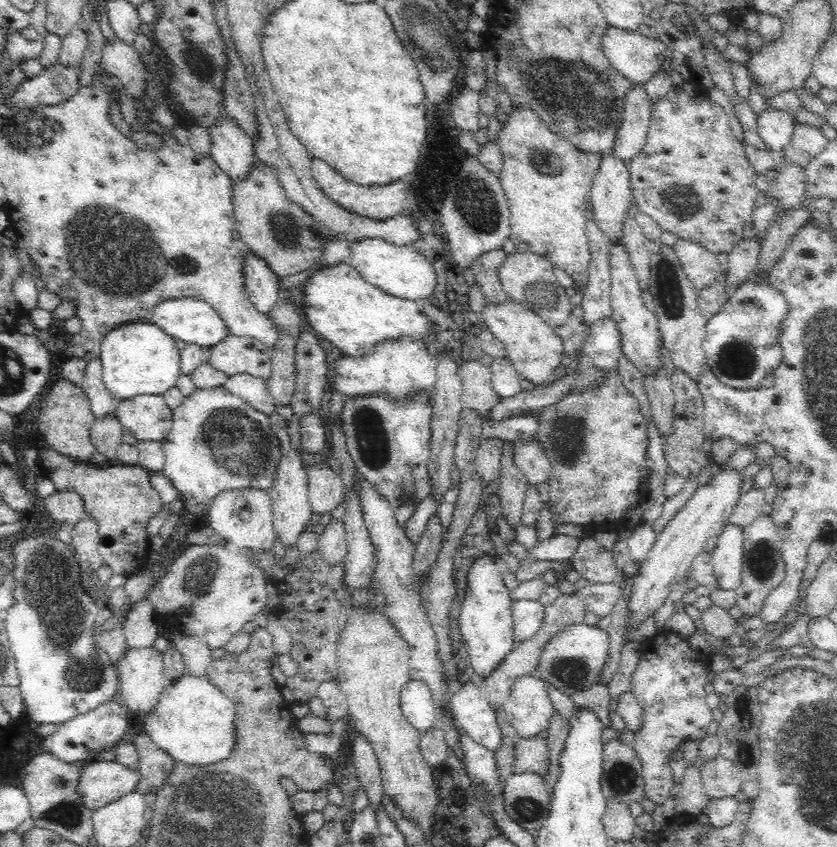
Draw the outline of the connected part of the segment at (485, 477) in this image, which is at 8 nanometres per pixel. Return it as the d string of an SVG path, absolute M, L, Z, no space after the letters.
M483 438L476 451L474 466L484 485L500 478L502 445L502 439Z

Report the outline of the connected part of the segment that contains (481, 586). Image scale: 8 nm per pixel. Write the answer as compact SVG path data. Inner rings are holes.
M482 552L468 569L467 590L459 613L459 629L468 652L471 666L476 674L484 678L500 664L500 661L512 650L513 623L511 608L513 598L504 585L502 574L496 565L496 554Z

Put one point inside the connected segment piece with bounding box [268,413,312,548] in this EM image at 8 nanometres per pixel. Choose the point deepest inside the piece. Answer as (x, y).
(292, 513)

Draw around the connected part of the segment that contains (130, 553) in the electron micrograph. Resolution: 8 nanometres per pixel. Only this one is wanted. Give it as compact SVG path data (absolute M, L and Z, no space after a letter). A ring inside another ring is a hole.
M49 446L39 448L38 458L42 476L52 480L56 491L72 491L80 496L83 501L84 513L86 513L85 518L96 521L99 534L99 554L103 559L103 565L110 566L114 575L120 574L120 576L131 577L138 573L142 566L149 562L149 554L152 552L149 547L150 534L148 534L146 529L148 529L152 515L161 512L165 506L160 499L159 493L150 485L149 478L151 473L140 466L134 465L110 463L107 467L106 465L104 467L96 467L62 456L49 448Z

